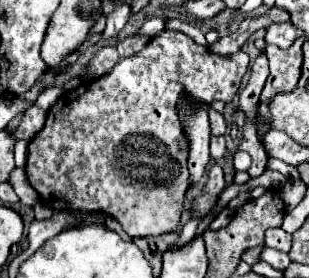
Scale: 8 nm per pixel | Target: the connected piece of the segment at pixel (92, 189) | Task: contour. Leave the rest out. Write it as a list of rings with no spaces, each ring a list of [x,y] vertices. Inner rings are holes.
[[[164,30],[162,34],[154,36],[144,50],[138,52],[138,56],[130,56],[126,60],[122,60],[120,64],[116,64],[116,68],[112,68],[108,74],[92,80],[92,82],[84,82],[78,88],[66,90],[58,102],[48,110],[46,116],[46,124],[44,128],[30,140],[28,144],[28,162],[26,162],[26,176],[30,186],[38,192],[40,200],[44,206],[52,208],[52,210],[70,210],[70,212],[104,212],[112,218],[116,218],[122,226],[122,230],[128,236],[158,236],[158,234],[166,234],[166,232],[174,232],[178,222],[180,222],[180,212],[182,212],[182,204],[184,204],[184,194],[190,188],[190,172],[188,172],[188,138],[180,126],[180,118],[178,118],[178,98],[180,96],[188,96],[190,100],[196,98],[196,102],[200,104],[210,104],[214,100],[222,100],[222,102],[230,102],[240,86],[242,76],[248,70],[248,54],[244,54],[242,50],[232,54],[232,56],[220,56],[210,52],[206,46],[196,44],[192,38],[188,38],[182,32],[174,32],[174,30]]]

